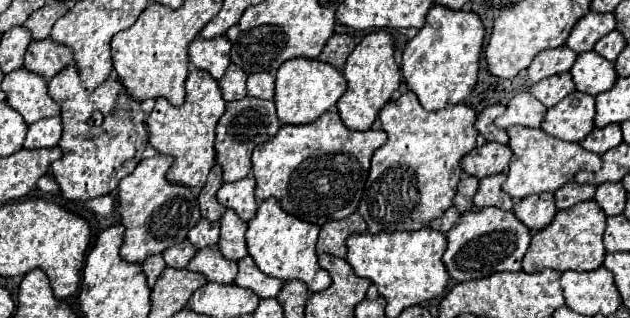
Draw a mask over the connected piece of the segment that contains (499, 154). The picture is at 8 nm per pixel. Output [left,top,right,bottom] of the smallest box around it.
[461,142,513,178]

